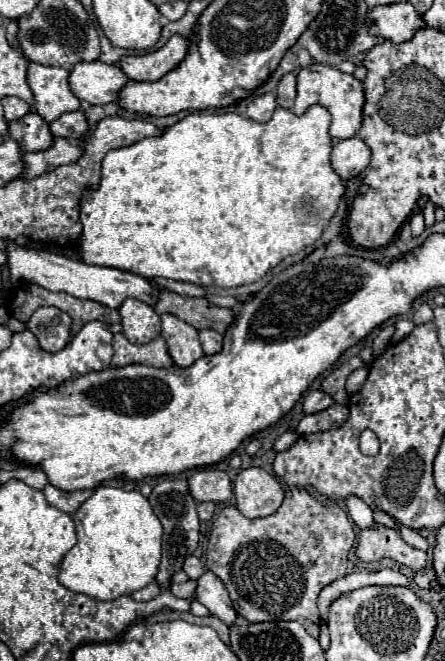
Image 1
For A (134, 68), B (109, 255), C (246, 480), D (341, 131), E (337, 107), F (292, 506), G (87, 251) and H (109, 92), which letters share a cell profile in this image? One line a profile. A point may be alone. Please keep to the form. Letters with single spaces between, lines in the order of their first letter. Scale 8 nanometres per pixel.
A
B G
C
D E
F
H

